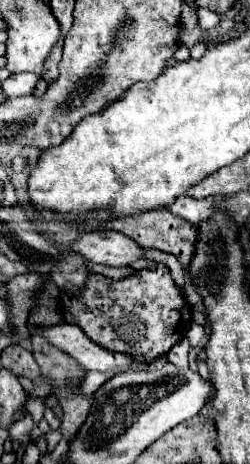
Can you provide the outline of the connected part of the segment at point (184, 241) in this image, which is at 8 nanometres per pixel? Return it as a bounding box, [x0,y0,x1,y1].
[104,209,198,267]

